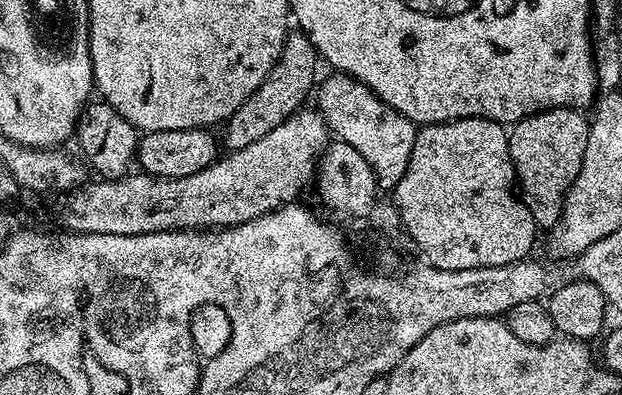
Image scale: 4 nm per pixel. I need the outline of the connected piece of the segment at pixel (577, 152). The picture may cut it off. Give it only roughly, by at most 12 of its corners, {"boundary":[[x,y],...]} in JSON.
{"boundary":[[543,109],[508,134],[518,192],[550,231],[570,191],[590,121]]}

